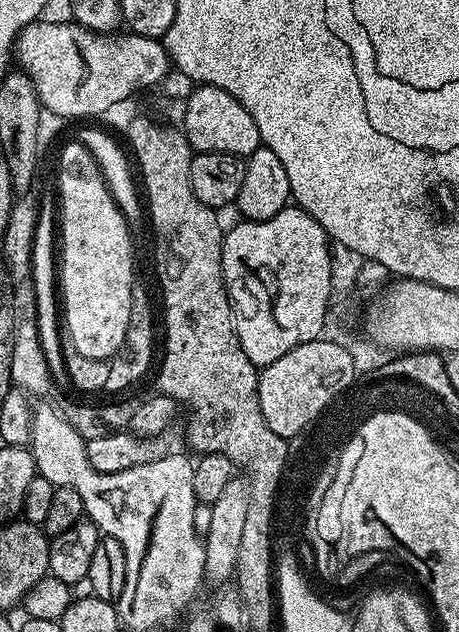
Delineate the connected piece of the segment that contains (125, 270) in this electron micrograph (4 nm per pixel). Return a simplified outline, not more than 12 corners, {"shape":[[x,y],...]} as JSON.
{"shape":[[91,151],[57,165],[63,329],[87,359],[127,335],[128,224]]}

